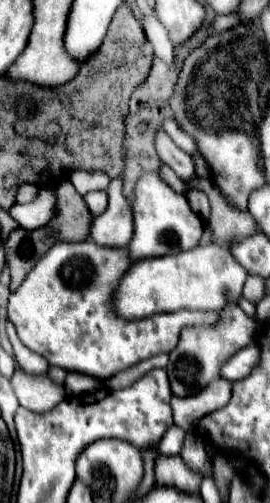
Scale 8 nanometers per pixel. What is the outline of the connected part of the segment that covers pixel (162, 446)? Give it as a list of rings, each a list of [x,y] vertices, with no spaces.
[[[171,426],[169,432],[165,432],[165,436],[159,442],[159,452],[165,456],[177,456],[179,440],[185,440],[185,432],[179,426]]]

